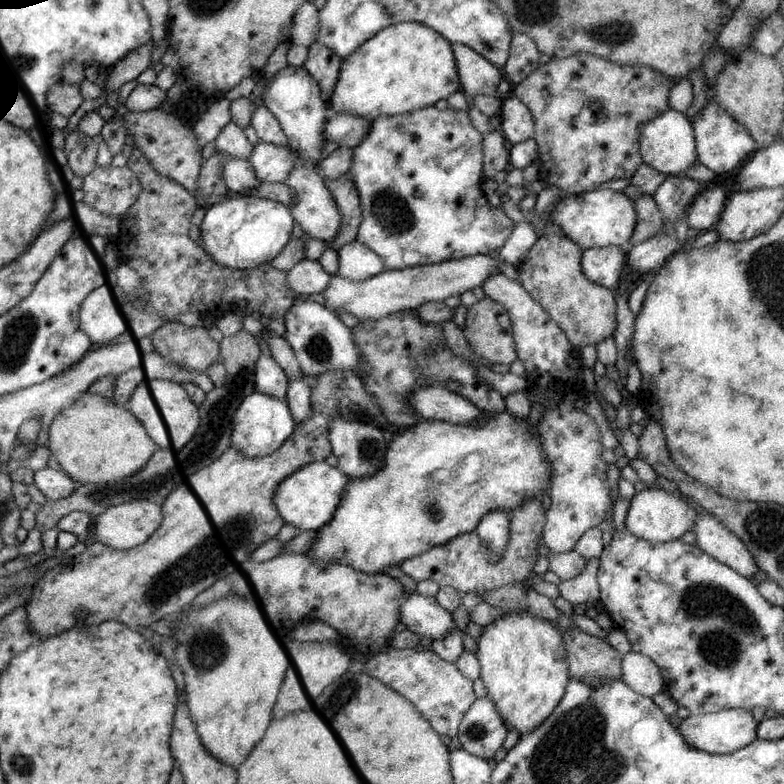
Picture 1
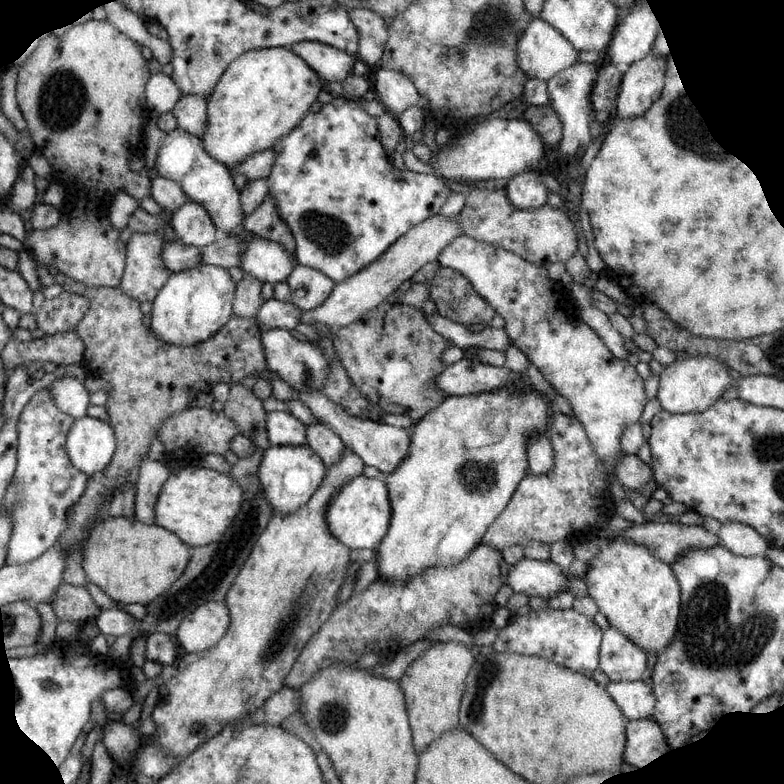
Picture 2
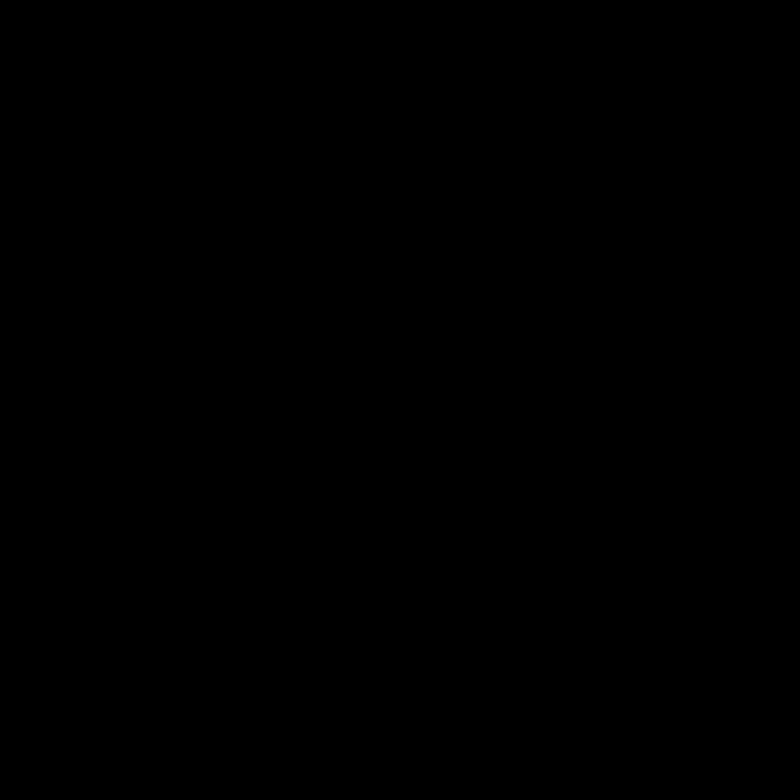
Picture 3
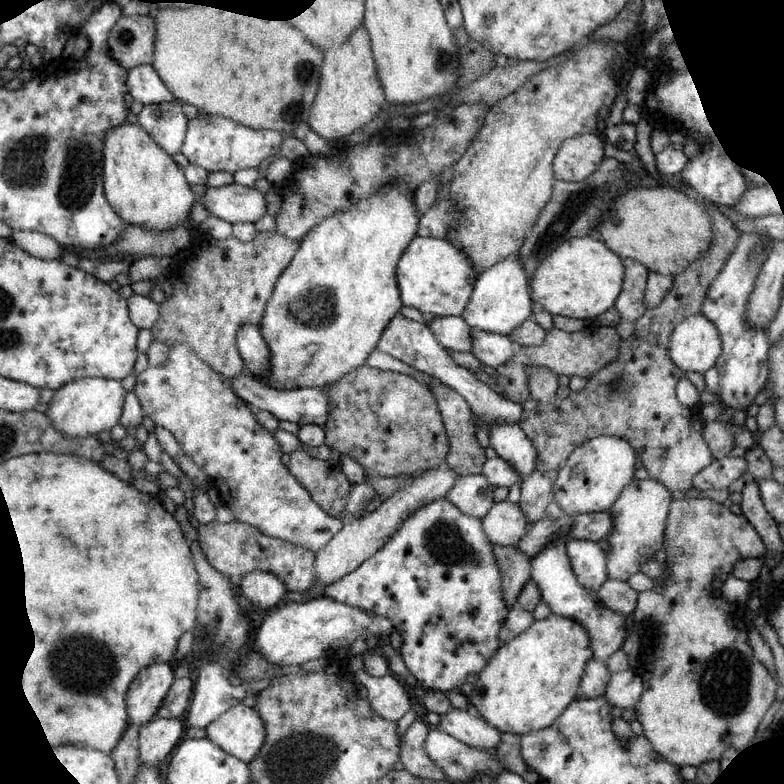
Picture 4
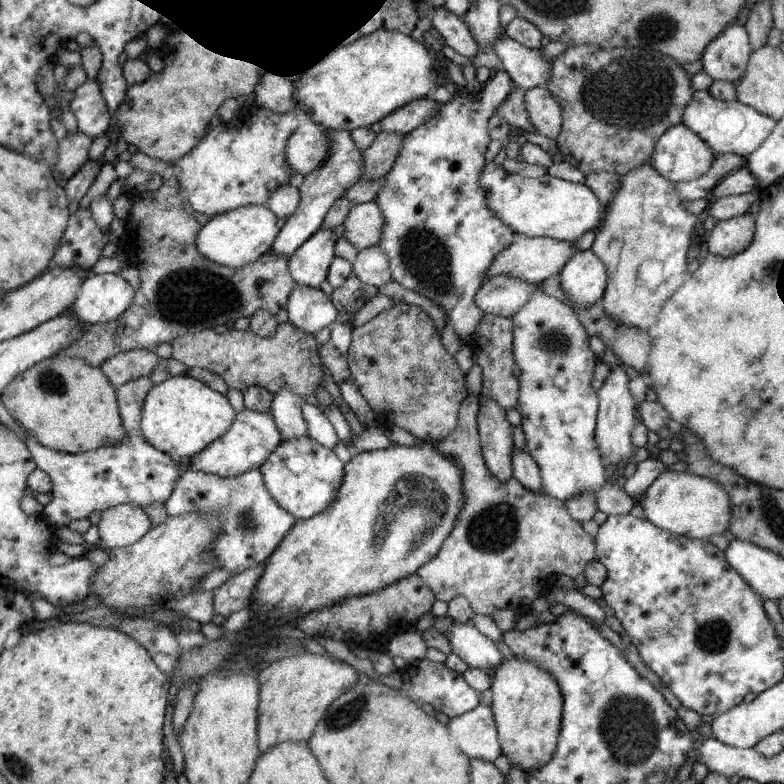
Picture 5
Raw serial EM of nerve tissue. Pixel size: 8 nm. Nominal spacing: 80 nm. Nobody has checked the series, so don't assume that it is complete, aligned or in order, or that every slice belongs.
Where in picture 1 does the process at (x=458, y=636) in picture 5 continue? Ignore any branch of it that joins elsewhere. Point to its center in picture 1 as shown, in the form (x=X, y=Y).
(x=425, y=616)

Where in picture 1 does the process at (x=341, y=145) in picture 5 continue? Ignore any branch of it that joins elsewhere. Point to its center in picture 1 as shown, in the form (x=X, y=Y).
(x=294, y=96)

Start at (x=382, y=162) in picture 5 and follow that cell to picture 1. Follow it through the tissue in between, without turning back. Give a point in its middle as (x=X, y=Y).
(x=345, y=193)

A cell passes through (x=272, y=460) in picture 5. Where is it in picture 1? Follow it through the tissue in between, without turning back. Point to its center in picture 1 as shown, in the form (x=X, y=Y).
(x=308, y=497)

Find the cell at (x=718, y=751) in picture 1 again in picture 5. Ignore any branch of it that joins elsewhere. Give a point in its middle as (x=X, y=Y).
(x=745, y=725)

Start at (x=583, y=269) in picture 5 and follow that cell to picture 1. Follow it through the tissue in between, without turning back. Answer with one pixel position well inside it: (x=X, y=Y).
(x=601, y=265)

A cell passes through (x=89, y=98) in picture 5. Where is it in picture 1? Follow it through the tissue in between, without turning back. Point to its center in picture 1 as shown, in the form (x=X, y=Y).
(x=84, y=151)

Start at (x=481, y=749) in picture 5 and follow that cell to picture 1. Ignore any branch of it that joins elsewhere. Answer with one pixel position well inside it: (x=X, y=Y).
(x=481, y=733)

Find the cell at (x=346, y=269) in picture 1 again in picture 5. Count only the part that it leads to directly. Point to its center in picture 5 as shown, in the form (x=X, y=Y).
(x=371, y=266)

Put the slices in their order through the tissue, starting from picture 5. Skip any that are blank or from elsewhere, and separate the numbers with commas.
5, 4, 2, 1

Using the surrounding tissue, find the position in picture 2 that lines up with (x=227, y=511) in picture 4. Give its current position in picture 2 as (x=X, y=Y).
(x=558, y=273)

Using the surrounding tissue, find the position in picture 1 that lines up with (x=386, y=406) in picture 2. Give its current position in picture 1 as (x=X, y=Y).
(x=376, y=405)

